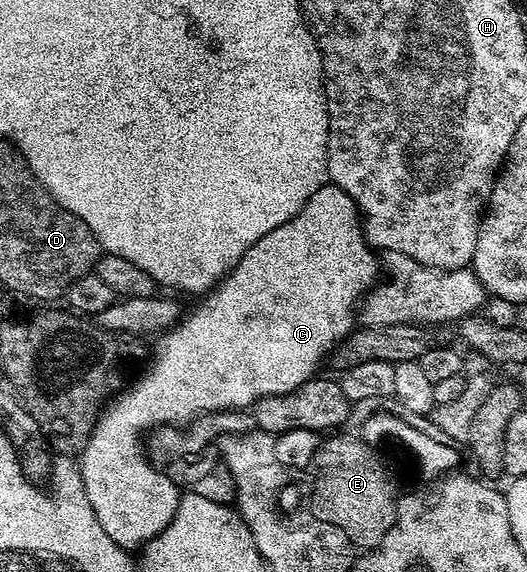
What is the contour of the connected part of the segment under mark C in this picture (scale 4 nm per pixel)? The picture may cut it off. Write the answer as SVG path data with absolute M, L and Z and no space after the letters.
M332 183L322 185L320 189L316 189L313 192L311 199L307 199L307 203L293 216L293 220L286 225L281 225L275 231L271 231L266 237L259 238L243 254L232 270L226 273L216 285L198 300L202 301L190 313L188 310L173 328L166 329L164 333L156 338L158 353L154 355L153 362L142 371L141 378L129 390L126 391L125 389L118 392L101 409L97 424L89 437L89 442L79 457L79 460L81 460L81 467L79 466L80 484L83 486L83 494L85 493L86 499L89 500L86 501L88 508L101 513L103 525L109 528L111 534L119 535L120 538L127 538L128 540L139 539L147 531L152 531L155 536L159 536L169 525L171 519L177 516L177 502L179 500L179 493L177 494L177 492L179 492L179 486L176 481L170 479L166 473L153 464L147 453L145 457L145 449L141 446L141 429L150 428L149 430L152 430L162 423L181 423L177 421L189 423L202 415L216 415L222 411L245 411L260 397L289 393L292 389L297 389L304 381L309 381L314 377L318 372L317 364L324 357L326 360L327 355L332 354L334 346L353 332L355 329L354 310L358 308L363 295L368 294L369 290L378 284L378 281L379 257L371 248L369 242L365 240L363 218L357 212L357 204L346 193L341 192L341 188L338 185Z

